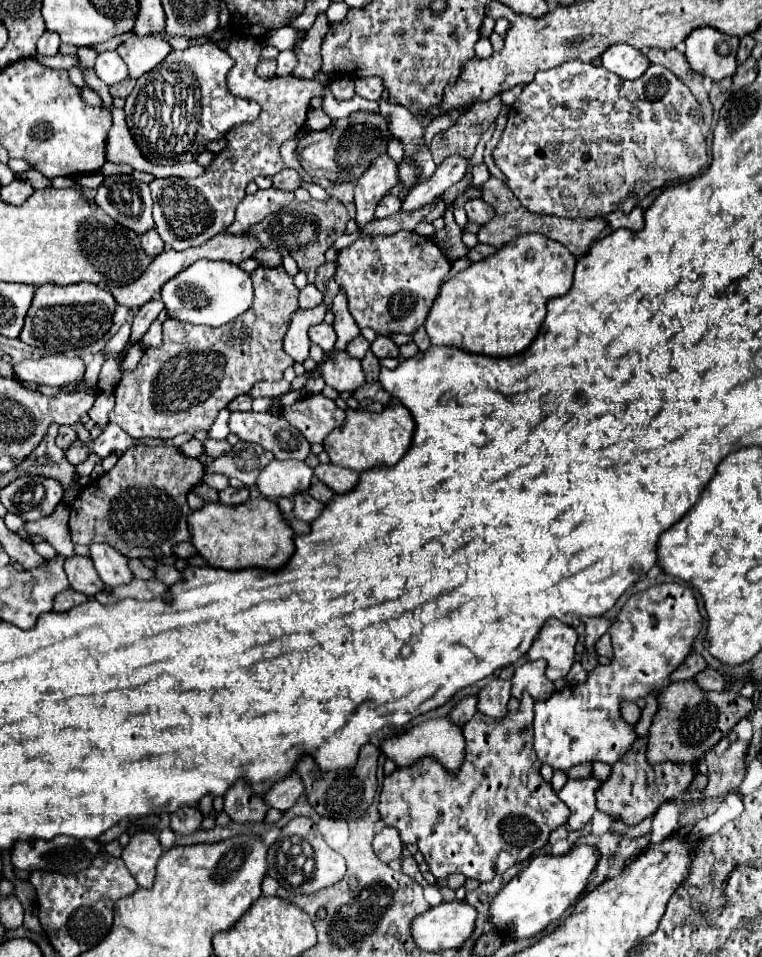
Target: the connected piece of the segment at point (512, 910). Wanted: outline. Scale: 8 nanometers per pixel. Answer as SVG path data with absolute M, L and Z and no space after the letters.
M588 844L572 846L566 854L542 854L536 856L518 876L514 876L492 900L490 920L494 926L506 934L514 934L516 938L530 938L548 924L558 920L586 890L590 872L596 868L600 860L600 850Z

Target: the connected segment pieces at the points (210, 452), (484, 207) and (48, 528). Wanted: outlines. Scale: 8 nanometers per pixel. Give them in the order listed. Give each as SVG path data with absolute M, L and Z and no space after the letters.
M206 440L204 448L206 448L206 456L212 456L212 458L224 456L224 454L228 454L232 450L228 440Z
M478 198L478 200L468 200L466 204L464 204L464 210L466 210L466 214L468 214L468 220L470 222L476 222L476 224L480 224L480 226L484 226L484 224L488 224L492 218L494 218L494 208L490 208L488 206L488 202L484 202L482 198Z
M60 502L56 510L42 520L36 522L26 522L24 528L28 534L40 534L44 540L48 540L58 554L72 556L74 554L74 544L70 540L70 530L68 530L68 506Z

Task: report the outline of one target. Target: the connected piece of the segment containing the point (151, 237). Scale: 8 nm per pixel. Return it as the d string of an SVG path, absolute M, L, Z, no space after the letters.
M152 230L152 232L146 232L146 234L142 236L142 248L144 248L144 252L146 252L150 258L154 258L154 256L158 256L158 254L164 252L164 242L160 240L158 232Z

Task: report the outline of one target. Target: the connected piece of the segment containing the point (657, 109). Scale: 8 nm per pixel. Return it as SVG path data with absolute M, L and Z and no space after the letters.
M572 60L568 64L562 64L560 68L536 72L536 78L522 90L520 98L510 106L508 124L506 124L504 134L502 134L492 156L494 156L494 162L498 164L498 168L502 170L502 174L508 178L510 190L514 192L514 196L520 200L520 204L524 208L538 212L538 214L550 214L550 216L560 216L560 218L596 218L596 214L606 216L614 210L630 212L636 206L636 198L650 194L654 188L662 188L666 184L686 180L686 178L700 174L708 160L706 140L702 134L702 108L696 102L696 98L692 96L690 88L684 86L682 80L678 80L672 72L668 72L668 68L652 64L638 80L624 80L624 78L608 72L602 66L586 64L580 60Z

